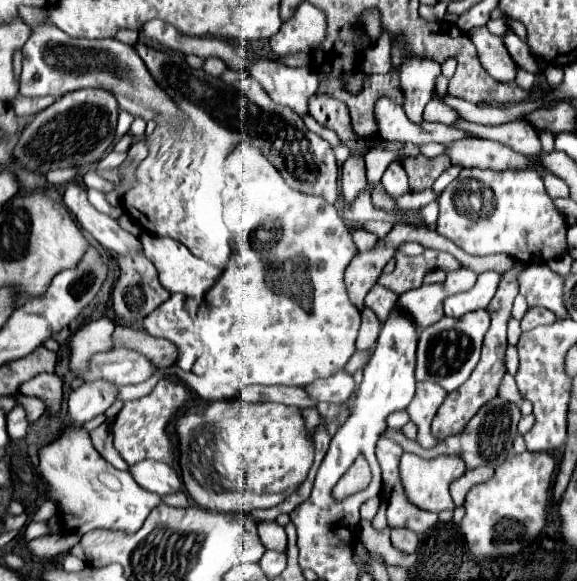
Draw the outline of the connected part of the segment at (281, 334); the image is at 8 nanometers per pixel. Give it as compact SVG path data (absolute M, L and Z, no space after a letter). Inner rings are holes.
M248 142L238 144L238 148L230 156L226 156L226 170L230 170L230 180L232 180L230 192L226 194L226 202L228 202L226 206L228 206L228 220L232 220L230 230L232 230L232 238L236 242L236 254L232 256L230 264L224 268L220 278L214 282L214 286L204 296L204 300L198 308L198 320L196 320L198 322L198 336L204 342L204 346L210 350L210 354L214 356L214 366L200 376L176 376L176 378L204 400L228 400L228 398L238 398L240 392L250 384L308 386L318 378L328 378L328 376L340 372L356 350L354 342L356 342L358 328L360 328L360 310L348 300L346 284L344 284L344 270L350 264L350 260L358 254L356 244L352 242L352 230L344 224L336 206L320 200L320 196L308 196L308 194L296 192L290 186L286 186L286 182L282 180L278 170L264 158L264 154L258 148L250 146ZM288 238L302 238L302 242L306 240L306 250L304 250L304 246L302 246L300 254L296 250L290 250L290 244L286 242Z

